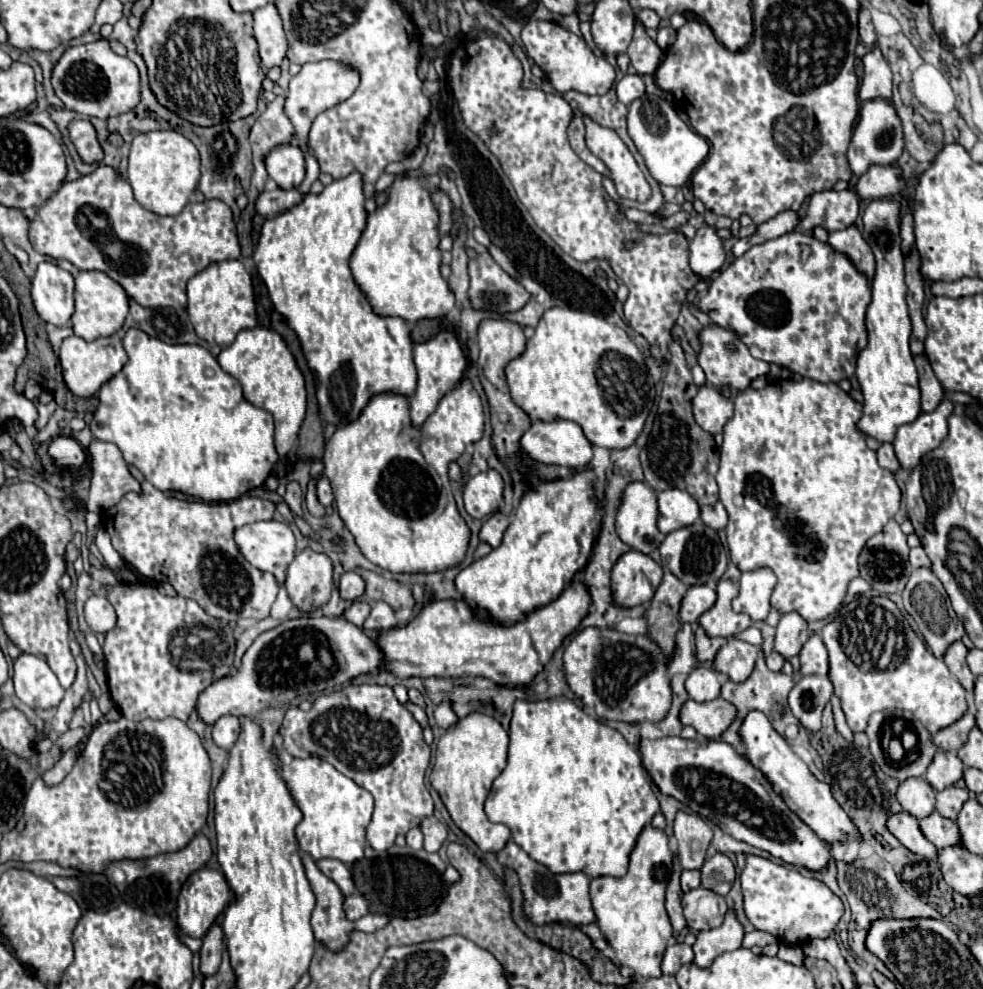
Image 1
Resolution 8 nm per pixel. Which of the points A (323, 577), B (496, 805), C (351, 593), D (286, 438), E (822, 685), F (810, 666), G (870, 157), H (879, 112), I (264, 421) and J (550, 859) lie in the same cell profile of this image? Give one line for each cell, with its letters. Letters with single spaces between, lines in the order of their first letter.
A
B J
C
D
E
F
G H
I

